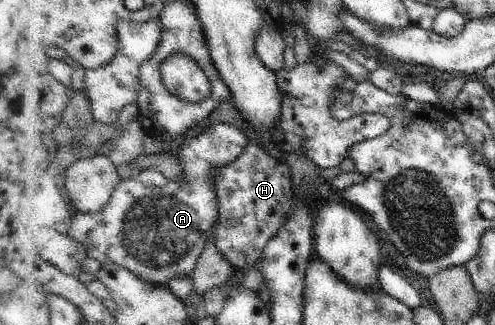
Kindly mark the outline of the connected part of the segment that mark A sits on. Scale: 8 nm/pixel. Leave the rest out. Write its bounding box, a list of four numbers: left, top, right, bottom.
[69,123,251,289]

